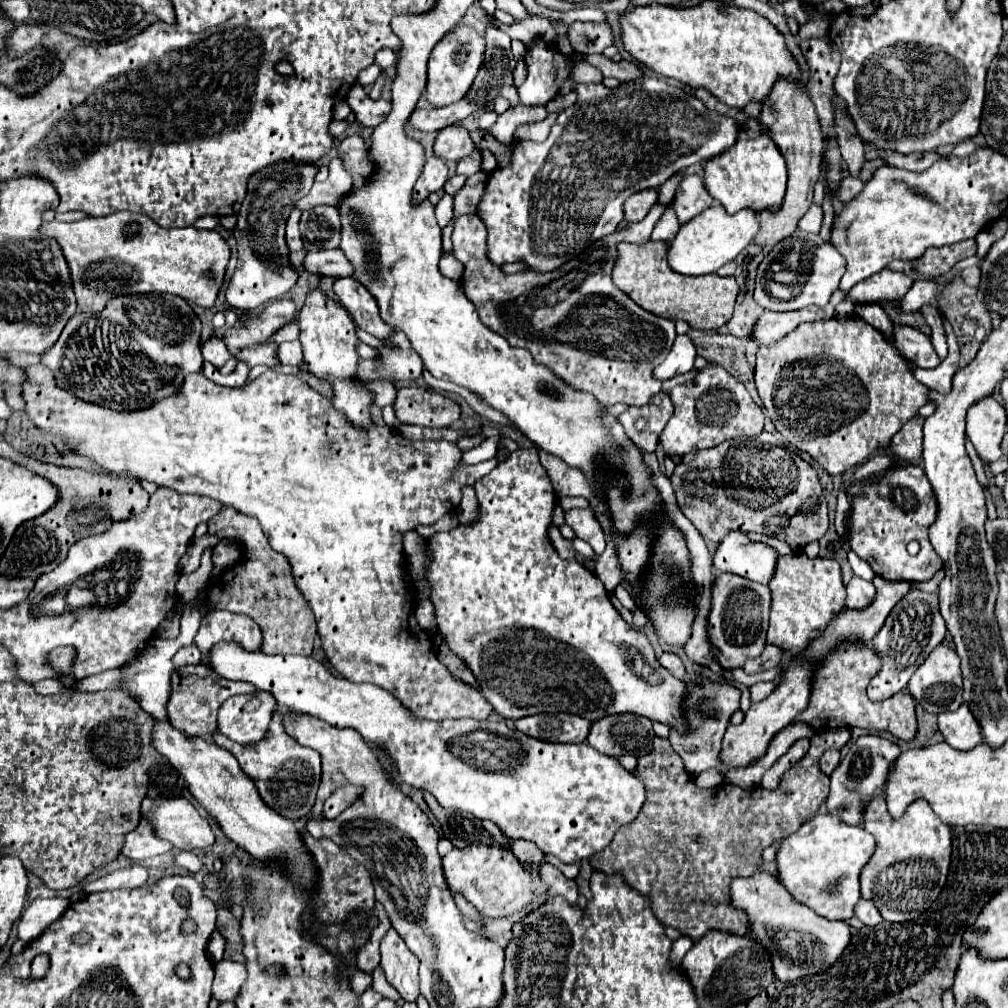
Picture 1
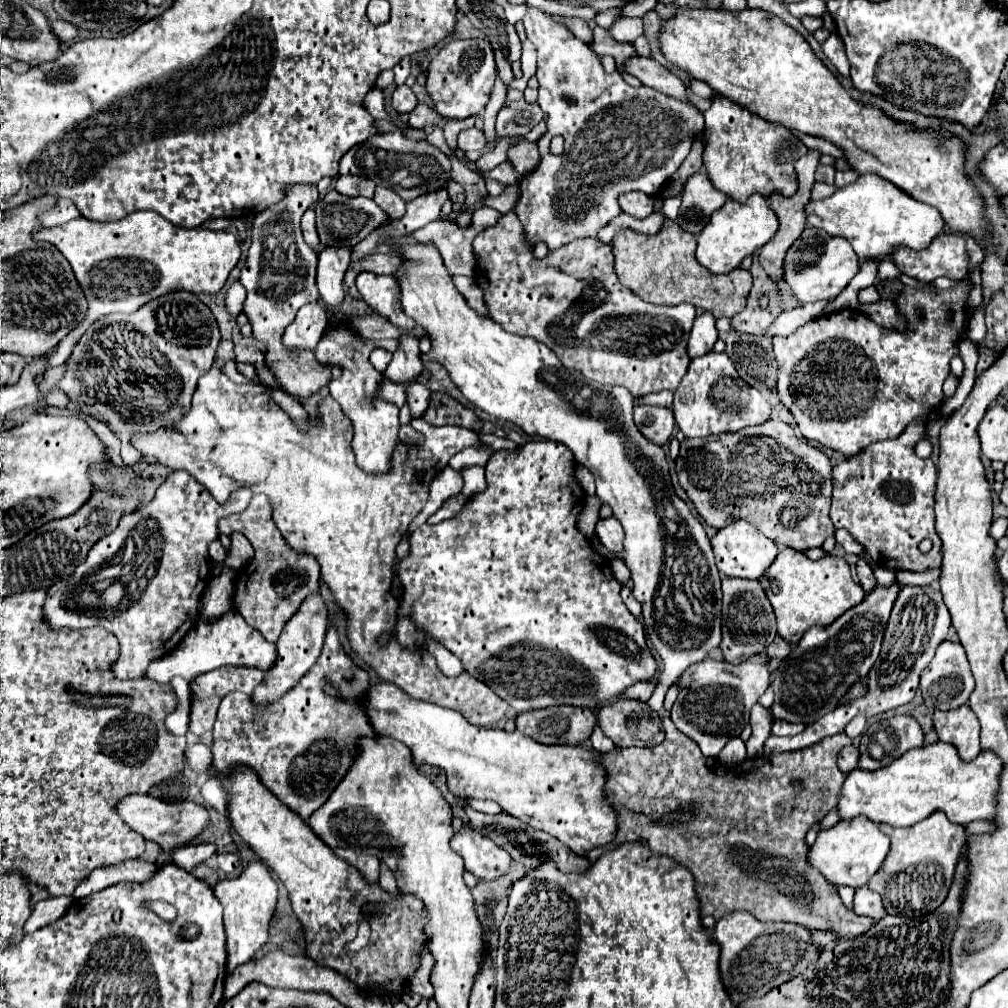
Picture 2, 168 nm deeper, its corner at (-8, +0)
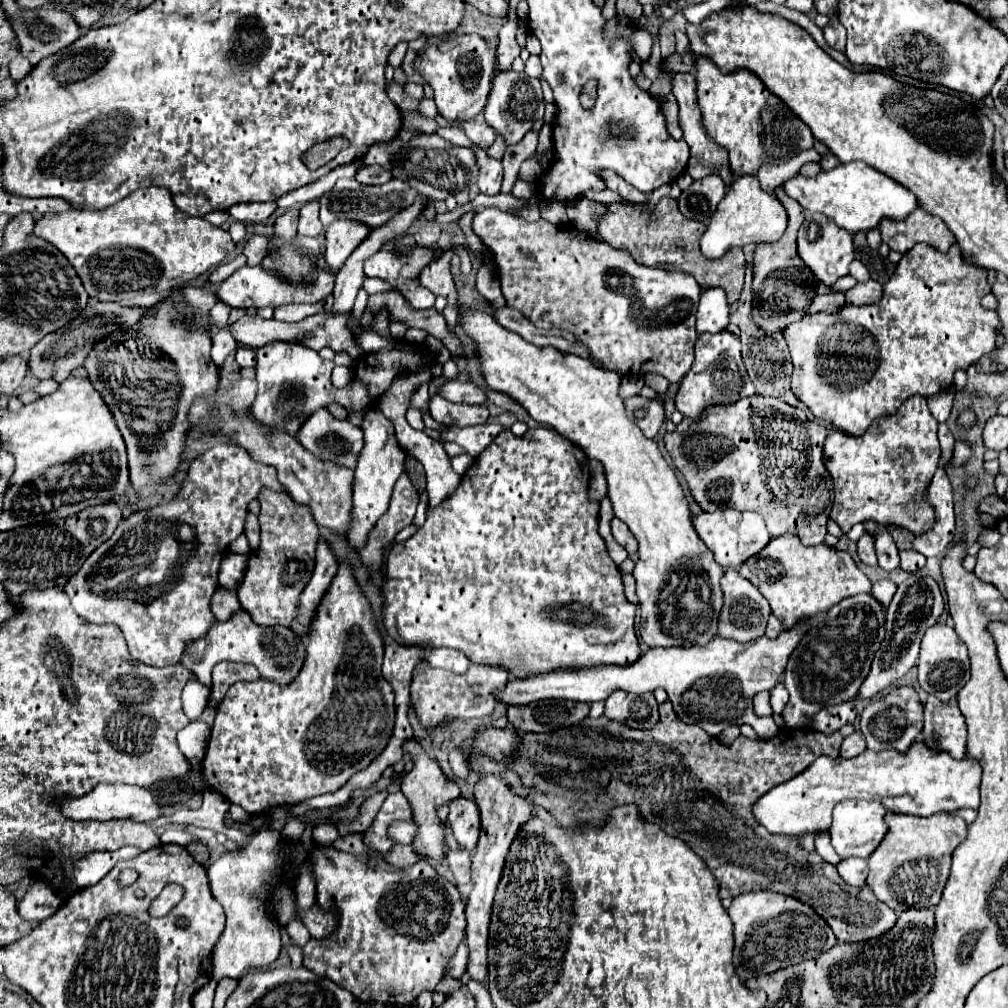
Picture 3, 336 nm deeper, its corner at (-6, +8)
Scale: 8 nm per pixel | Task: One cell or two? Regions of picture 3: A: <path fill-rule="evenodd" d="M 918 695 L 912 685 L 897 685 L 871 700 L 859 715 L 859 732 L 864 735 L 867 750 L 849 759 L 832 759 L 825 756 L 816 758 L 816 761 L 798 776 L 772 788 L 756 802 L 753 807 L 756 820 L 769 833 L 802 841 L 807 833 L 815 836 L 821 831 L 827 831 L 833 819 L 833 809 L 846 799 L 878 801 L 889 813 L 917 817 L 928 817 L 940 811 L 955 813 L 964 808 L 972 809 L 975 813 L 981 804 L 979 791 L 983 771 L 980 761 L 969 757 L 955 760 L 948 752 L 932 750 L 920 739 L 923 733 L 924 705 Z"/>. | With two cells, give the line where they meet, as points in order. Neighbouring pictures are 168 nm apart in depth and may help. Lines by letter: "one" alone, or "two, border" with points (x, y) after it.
A: two, border (920, 739), (915, 740), (903, 752), (893, 748), (880, 751), (867, 749)

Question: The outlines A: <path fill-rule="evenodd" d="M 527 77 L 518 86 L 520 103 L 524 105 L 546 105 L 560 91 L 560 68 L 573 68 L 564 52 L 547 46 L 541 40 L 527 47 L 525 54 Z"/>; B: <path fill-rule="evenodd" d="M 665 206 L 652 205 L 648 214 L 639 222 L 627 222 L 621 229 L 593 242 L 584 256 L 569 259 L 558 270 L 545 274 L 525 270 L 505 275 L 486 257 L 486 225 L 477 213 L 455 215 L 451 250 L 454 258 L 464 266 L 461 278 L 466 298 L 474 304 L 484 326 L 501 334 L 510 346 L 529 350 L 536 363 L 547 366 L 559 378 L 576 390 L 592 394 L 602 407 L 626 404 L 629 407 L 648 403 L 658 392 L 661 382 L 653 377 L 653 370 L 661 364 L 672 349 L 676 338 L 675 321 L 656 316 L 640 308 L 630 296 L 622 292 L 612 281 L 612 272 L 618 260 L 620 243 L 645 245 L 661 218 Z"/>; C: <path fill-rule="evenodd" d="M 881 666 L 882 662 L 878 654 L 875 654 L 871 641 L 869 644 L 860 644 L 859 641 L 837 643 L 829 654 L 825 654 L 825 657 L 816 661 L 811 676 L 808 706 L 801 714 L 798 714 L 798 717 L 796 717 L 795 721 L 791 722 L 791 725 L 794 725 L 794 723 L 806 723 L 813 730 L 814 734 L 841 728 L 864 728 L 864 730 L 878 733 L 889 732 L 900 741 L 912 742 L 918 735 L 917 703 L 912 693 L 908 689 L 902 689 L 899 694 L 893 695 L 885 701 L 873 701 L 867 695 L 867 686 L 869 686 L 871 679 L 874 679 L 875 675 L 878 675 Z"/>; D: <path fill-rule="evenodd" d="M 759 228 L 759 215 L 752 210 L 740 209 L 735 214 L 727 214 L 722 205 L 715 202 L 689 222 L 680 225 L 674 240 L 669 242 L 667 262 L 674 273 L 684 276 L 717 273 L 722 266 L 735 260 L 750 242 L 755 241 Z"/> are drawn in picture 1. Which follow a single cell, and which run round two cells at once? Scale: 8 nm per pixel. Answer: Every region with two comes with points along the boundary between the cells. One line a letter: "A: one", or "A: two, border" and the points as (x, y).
A: one
B: one
C: one
D: one

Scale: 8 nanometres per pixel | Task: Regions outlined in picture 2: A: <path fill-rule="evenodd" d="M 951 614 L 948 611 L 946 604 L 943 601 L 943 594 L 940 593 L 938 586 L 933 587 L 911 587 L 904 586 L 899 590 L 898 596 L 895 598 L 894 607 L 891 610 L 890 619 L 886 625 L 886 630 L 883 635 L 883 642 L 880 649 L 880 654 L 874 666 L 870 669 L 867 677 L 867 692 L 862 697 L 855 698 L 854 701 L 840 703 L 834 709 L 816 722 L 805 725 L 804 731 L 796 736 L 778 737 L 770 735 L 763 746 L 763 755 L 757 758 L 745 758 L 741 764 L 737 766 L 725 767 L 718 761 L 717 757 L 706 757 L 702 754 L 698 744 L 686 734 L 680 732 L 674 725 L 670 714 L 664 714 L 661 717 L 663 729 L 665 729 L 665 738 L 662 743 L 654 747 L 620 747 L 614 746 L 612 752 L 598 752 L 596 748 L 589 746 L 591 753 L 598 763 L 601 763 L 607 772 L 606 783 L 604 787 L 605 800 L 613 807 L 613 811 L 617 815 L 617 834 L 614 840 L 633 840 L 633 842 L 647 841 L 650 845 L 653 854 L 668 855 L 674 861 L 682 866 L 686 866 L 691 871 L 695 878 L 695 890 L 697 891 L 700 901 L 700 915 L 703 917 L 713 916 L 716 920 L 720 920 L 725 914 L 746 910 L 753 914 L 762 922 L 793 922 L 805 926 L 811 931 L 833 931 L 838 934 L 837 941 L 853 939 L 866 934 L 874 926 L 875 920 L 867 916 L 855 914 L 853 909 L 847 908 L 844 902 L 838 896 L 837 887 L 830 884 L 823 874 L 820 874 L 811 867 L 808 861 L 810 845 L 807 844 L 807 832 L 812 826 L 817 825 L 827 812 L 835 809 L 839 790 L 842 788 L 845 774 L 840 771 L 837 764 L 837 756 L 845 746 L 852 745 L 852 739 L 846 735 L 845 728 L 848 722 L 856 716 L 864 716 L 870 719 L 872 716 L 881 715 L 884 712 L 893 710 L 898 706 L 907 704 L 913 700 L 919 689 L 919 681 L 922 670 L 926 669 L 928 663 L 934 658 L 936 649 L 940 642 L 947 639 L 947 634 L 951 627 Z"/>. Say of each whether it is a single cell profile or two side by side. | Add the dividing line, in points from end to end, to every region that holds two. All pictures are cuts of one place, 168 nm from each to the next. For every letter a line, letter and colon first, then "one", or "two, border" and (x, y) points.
A: two, border (844, 732), (833, 733), (800, 749), (781, 751), (768, 757), (762, 756)

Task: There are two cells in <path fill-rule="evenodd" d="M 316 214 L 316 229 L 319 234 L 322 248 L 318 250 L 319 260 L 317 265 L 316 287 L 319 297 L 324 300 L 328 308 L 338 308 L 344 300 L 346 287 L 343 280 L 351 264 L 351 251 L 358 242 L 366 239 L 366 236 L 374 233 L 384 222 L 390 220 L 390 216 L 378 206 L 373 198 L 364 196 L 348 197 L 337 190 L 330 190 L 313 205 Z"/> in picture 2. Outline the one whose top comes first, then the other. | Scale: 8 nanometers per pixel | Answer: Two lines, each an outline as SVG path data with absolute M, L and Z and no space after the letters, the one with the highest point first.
M330 190L313 205L316 214L316 229L322 246L343 245L353 248L358 242L366 239L366 236L374 233L384 222L390 220L390 216L378 206L373 198L364 196L348 197L337 190Z
M343 245L322 246L317 265L316 287L319 297L328 308L338 308L344 300L346 287L343 280L351 264L352 248Z

